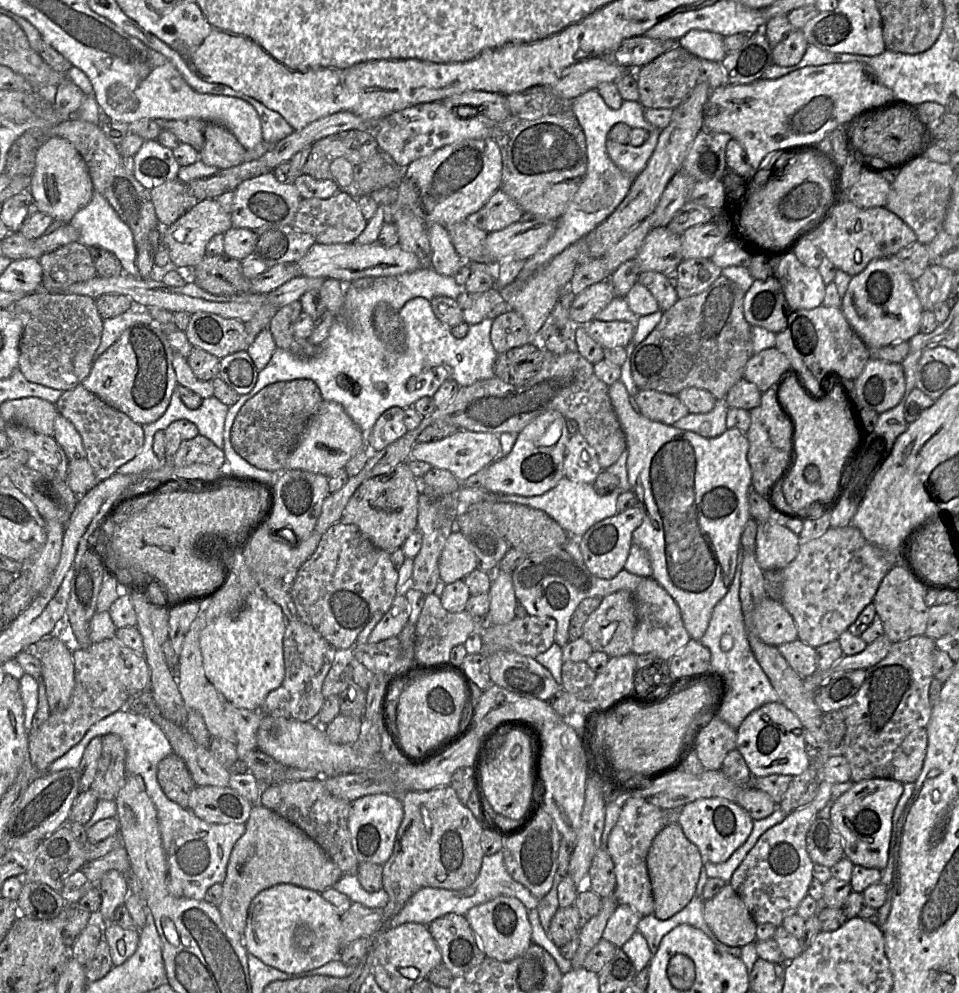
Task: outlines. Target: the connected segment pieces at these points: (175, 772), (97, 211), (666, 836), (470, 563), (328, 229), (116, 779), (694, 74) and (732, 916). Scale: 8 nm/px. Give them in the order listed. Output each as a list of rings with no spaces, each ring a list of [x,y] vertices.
[[[171,754],[162,759],[157,767],[157,780],[169,800],[183,808],[188,807],[190,794],[196,785],[181,757]]]
[[[94,191],[90,202],[80,209],[69,223],[79,230],[79,243],[86,247],[101,247],[111,251],[119,258],[124,273],[141,278],[136,265],[137,251],[133,233],[101,194]]]
[[[678,823],[666,825],[649,848],[647,871],[653,891],[654,915],[667,920],[680,912],[694,897],[700,871],[704,865],[699,849],[685,836]]]
[[[460,531],[452,532],[439,558],[440,581],[450,584],[464,579],[476,566],[476,555],[465,536]]]
[[[339,190],[327,199],[302,198],[291,225],[299,231],[311,234],[316,243],[340,244],[354,242],[364,231],[367,220],[359,209],[357,199]]]
[[[116,734],[102,736],[102,751],[97,771],[90,789],[99,800],[114,800],[125,783],[126,751],[121,738]]]
[[[674,46],[650,63],[633,71],[636,75],[639,102],[644,108],[673,110],[700,82],[701,60],[680,46]]]
[[[730,883],[703,904],[703,917],[713,934],[727,946],[742,947],[756,941],[757,923]]]

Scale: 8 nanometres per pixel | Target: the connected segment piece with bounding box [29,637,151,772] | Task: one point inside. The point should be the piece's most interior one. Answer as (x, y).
(108, 675)

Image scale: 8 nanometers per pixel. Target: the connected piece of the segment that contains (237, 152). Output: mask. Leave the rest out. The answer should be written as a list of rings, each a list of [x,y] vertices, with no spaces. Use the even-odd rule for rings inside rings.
[[[207,122],[204,137],[205,143],[199,151],[199,159],[206,165],[226,169],[244,161],[246,149],[224,125]]]

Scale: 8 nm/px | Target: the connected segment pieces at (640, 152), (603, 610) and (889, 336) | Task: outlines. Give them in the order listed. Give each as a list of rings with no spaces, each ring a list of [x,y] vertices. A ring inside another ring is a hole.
[[[654,128],[649,133],[648,139],[638,147],[620,144],[607,140],[606,151],[615,165],[629,175],[636,177],[646,167],[656,147],[661,130]]]
[[[616,591],[601,599],[601,603],[585,621],[582,628],[582,638],[592,647],[593,651],[606,653],[609,657],[624,656],[632,652],[633,636],[636,628],[636,614],[633,592]]]
[[[894,256],[873,259],[863,271],[853,276],[843,296],[841,309],[847,321],[870,348],[909,340],[920,332],[923,307],[913,279]]]

